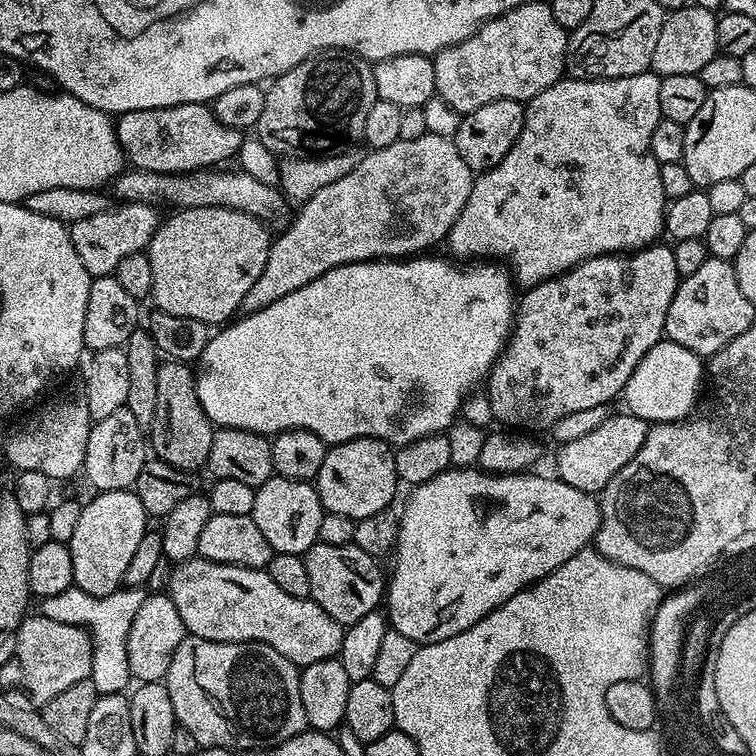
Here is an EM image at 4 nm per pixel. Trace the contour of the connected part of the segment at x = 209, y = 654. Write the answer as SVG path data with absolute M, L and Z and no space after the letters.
M185 635L184 641L170 658L166 677L170 703L174 706L176 723L190 730L201 748L276 748L308 728L306 710L302 710L300 672L274 646L269 644L227 644L206 638Z

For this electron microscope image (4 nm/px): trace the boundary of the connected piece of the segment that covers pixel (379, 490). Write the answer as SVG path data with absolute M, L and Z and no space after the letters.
M354 438L350 442L331 445L322 462L322 470L318 470L314 487L320 496L325 512L342 514L355 521L378 514L379 511L387 509L392 504L390 502L396 496L396 488L398 489L396 453L393 445L386 443L385 440L375 440L374 438Z

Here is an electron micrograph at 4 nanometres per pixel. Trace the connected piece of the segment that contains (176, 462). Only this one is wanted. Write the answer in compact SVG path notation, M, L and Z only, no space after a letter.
M165 359L158 366L158 406L150 426L150 448L155 459L166 462L183 472L195 473L208 463L212 433L212 419L198 402L198 390L193 369L179 360Z

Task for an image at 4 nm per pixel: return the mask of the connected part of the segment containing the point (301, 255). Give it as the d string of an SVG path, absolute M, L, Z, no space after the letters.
M427 131L422 138L400 139L390 146L373 148L367 154L361 155L359 164L350 170L350 174L338 178L338 182L330 182L330 186L324 186L318 194L299 205L300 213L293 218L292 225L273 239L262 275L254 286L250 286L244 299L245 313L270 306L272 302L278 302L278 298L302 290L302 286L314 282L314 278L343 264L411 258L447 241L448 231L454 222L458 222L458 214L462 214L462 206L466 206L466 198L470 198L474 179L470 166L466 166L462 154L458 154L455 139Z

